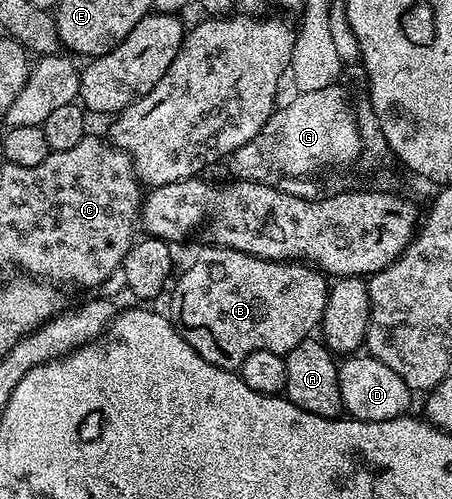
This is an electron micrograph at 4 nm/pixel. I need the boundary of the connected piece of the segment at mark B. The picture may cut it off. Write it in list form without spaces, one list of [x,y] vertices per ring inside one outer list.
[[[208,246],[182,273],[181,280],[172,284],[173,300],[167,310],[174,327],[180,330],[187,345],[191,345],[203,361],[211,361],[211,365],[222,367],[224,371],[237,371],[251,353],[270,351],[285,355],[320,328],[331,283],[318,268],[304,261],[260,259],[230,247]]]

